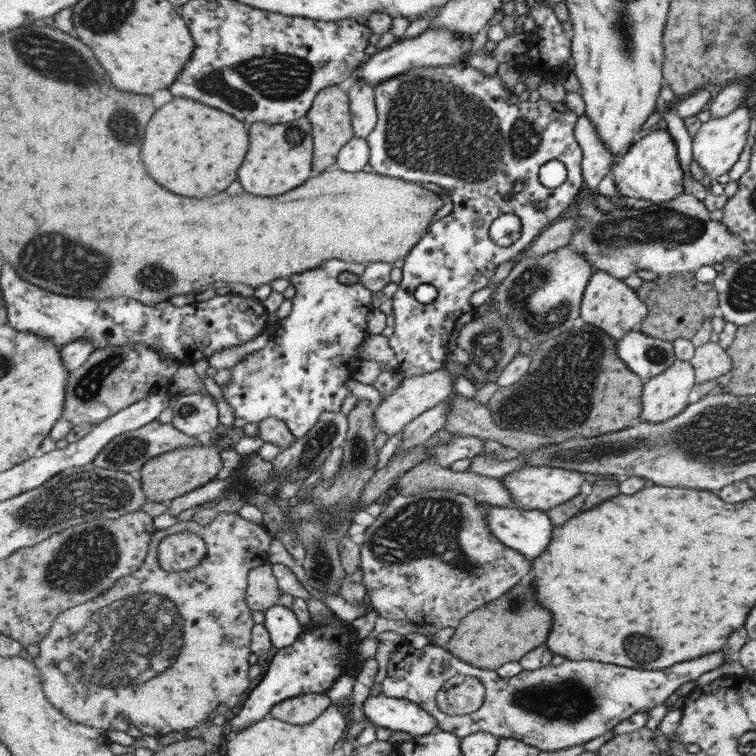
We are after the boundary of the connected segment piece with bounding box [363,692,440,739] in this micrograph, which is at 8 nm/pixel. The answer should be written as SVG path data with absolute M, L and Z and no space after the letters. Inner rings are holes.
M383 692L369 695L364 701L363 711L375 726L406 731L415 739L440 730L439 721L427 709L410 700L389 697Z

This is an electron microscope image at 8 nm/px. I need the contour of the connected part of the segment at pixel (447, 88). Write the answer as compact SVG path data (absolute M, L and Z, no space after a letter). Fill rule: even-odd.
M468 64L421 66L377 84L374 91L379 120L375 130L366 138L370 144L370 165L374 172L417 184L436 184L449 193L454 204L451 212L446 217L440 216L422 242L407 256L401 268L403 278L392 298L394 332L388 342L398 366L406 378L411 378L437 372L449 362L463 328L475 320L476 308L469 302L471 294L489 286L491 276L503 262L524 253L547 227L572 211L586 190L582 167L584 152L574 133L579 117L565 104L541 98L535 102L527 100L510 104L512 90L505 87L497 72L493 76L485 76ZM551 160L559 160L564 165L567 178L558 187L547 188L539 180L539 170ZM519 182L525 184L525 190L510 194ZM537 200L547 202L543 212L535 208ZM503 214L515 214L522 223L521 236L506 247L498 246L489 236L491 224ZM421 284L431 284L436 288L438 295L434 301L422 304L415 298L415 290Z

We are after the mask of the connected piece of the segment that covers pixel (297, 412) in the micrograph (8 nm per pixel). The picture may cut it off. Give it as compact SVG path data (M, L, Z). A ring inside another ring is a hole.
M329 260L317 268L311 268L303 274L297 274L291 278L290 284L295 286L296 295L292 300L292 311L282 320L278 322L276 327L268 331L269 337L266 342L266 346L263 350L250 354L250 357L243 359L239 364L234 366L231 376L231 381L228 386L223 388L222 396L224 400L231 406L233 415L237 418L243 418L246 422L255 422L255 424L260 424L263 420L267 420L267 417L275 416L279 420L283 419L283 422L287 423L287 426L292 430L292 433L296 436L297 439L301 439L303 436L307 436L311 431L314 430L315 424L319 422L319 416L323 412L340 412L345 404L345 400L353 394L351 388L349 388L349 382L353 380L353 374L351 374L351 368L357 368L359 362L361 362L361 356L359 356L359 348L361 344L367 340L367 337L370 335L370 330L368 327L368 316L373 308L373 292L366 287L362 282L362 276L367 270L367 265L357 264L353 262L347 262L345 260Z

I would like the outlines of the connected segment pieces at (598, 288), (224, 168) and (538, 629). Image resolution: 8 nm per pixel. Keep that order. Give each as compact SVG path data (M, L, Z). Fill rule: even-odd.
M597 270L593 273L581 305L581 319L591 326L603 329L616 341L625 338L629 332L640 329L643 320L649 318L649 309L638 290L633 290L621 278L609 272Z
M173 97L151 120L143 144L147 170L159 184L183 196L215 196L227 190L250 151L250 130L231 113L189 98Z
M530 570L513 591L467 615L447 644L441 642L441 646L467 664L497 671L504 664L520 662L537 647L546 645L555 616L539 604L533 574Z

